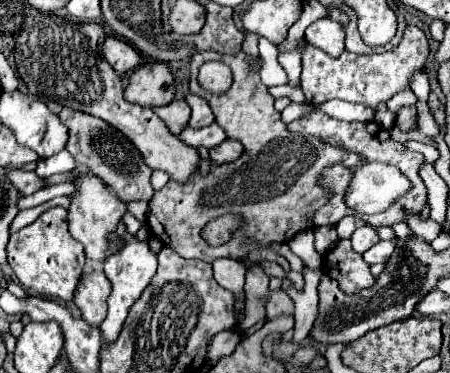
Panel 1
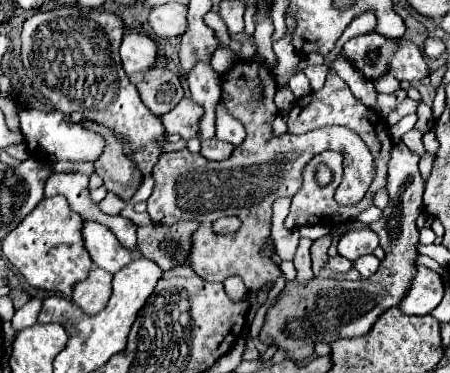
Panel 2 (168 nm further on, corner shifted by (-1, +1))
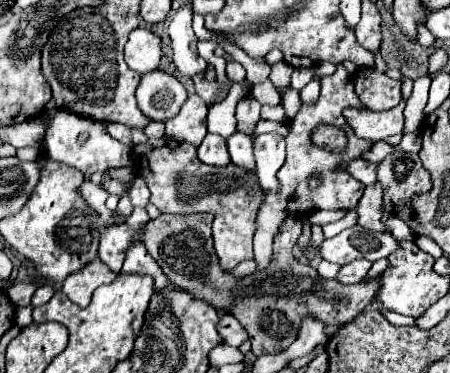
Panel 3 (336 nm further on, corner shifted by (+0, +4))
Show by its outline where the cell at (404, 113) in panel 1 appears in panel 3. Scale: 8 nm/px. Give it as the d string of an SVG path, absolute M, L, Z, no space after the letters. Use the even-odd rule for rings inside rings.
M360 68L354 74L354 90L362 104L372 110L392 110L402 102L400 82L376 68Z

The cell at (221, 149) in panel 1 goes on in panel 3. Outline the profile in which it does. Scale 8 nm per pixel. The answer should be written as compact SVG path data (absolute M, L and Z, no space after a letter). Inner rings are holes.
M208 134L204 138L204 142L198 146L198 158L204 164L210 164L210 166L230 164L230 156L228 156L228 148L226 148L226 138L216 136L216 134Z

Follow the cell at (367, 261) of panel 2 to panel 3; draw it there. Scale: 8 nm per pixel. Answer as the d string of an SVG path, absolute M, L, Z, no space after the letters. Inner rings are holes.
M354 260L346 266L340 268L336 280L342 282L342 284L356 284L356 282L362 282L362 278L366 276L366 272L370 270L370 262L368 260Z

